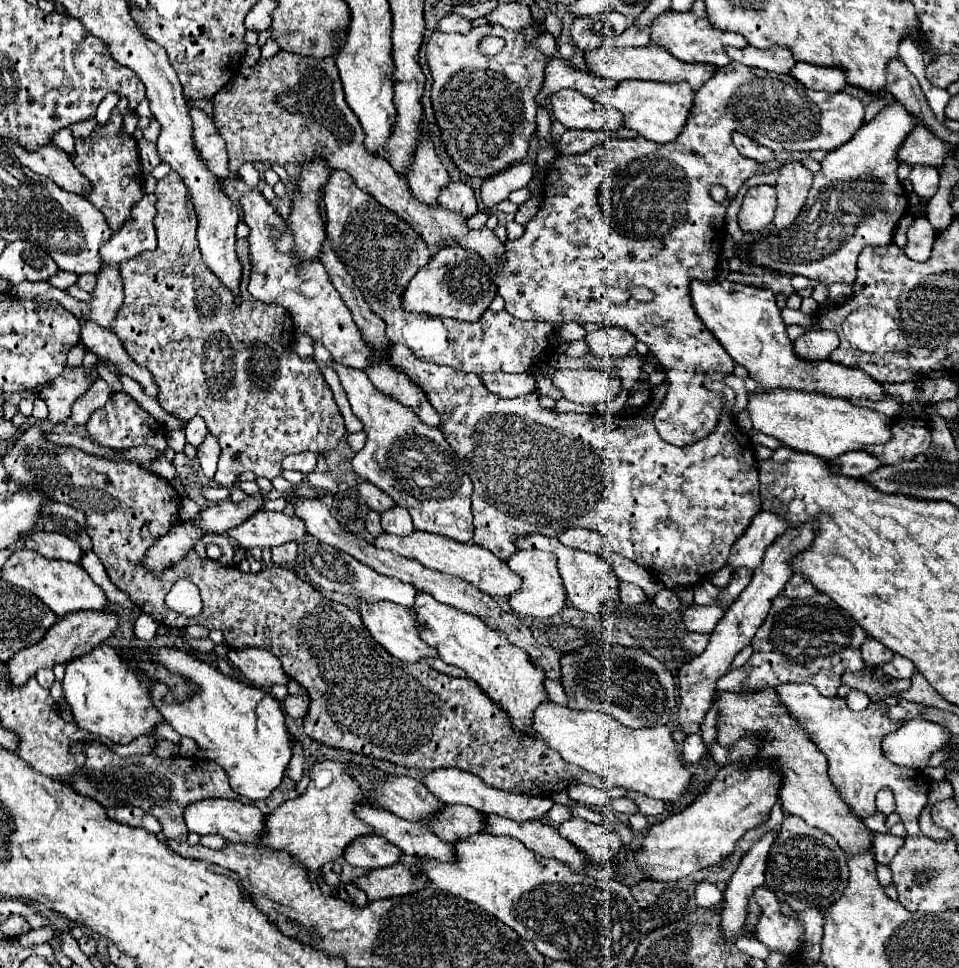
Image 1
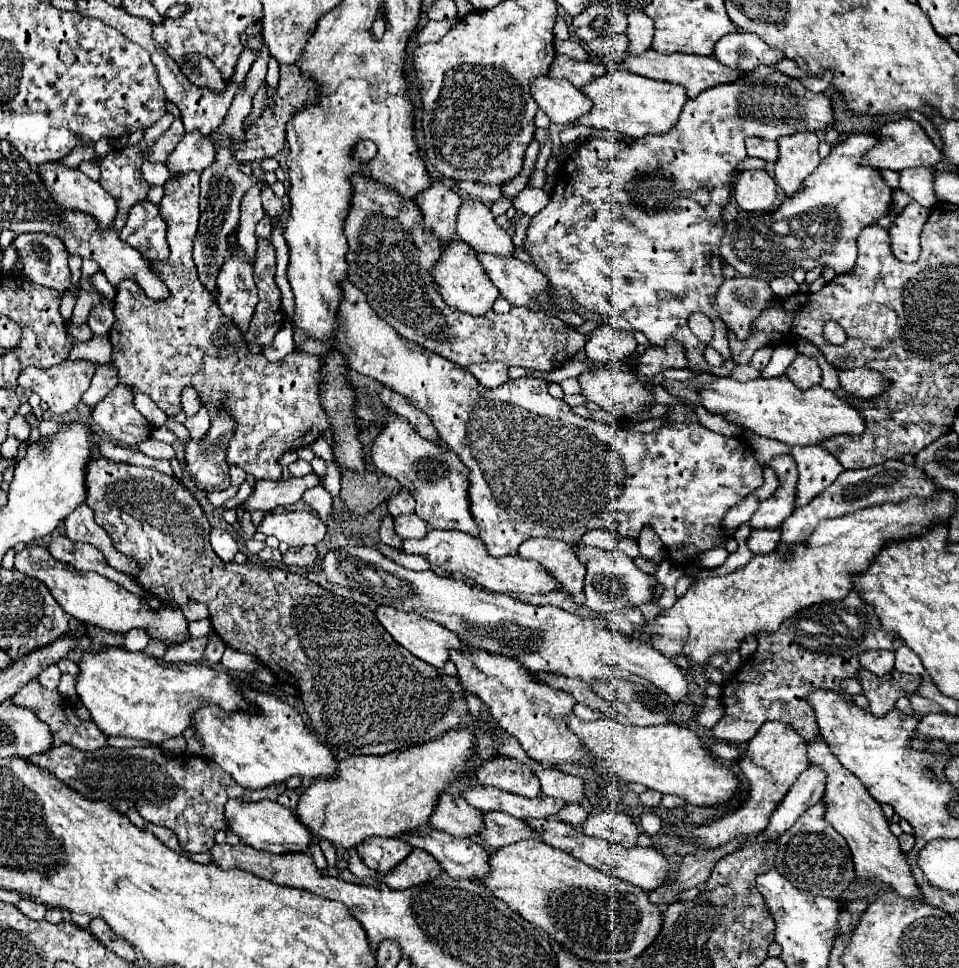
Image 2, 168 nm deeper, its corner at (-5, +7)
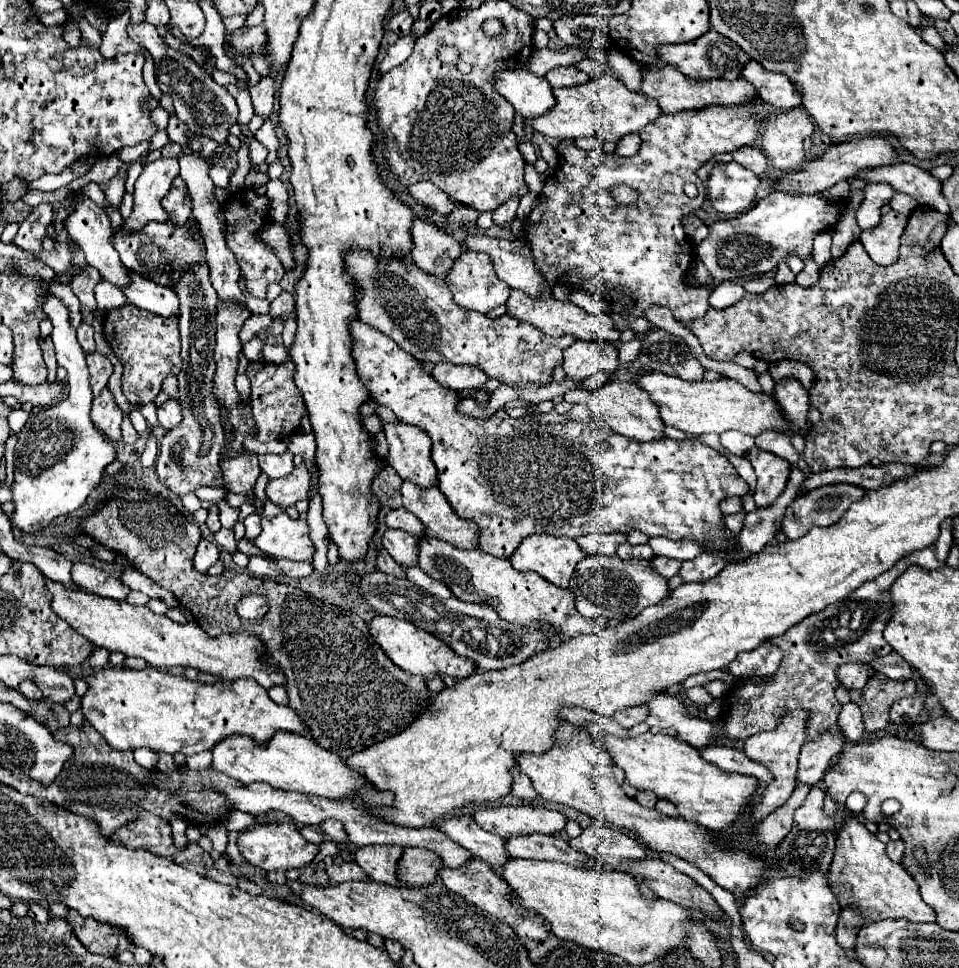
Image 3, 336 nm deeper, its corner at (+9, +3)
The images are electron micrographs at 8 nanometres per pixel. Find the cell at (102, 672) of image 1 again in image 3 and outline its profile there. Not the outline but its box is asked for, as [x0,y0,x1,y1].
[80,666,306,756]

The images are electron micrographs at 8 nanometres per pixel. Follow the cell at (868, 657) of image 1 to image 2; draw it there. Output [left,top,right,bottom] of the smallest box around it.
[860,650,894,676]

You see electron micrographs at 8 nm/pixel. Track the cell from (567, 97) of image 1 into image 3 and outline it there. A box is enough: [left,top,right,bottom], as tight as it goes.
[496,70,554,118]

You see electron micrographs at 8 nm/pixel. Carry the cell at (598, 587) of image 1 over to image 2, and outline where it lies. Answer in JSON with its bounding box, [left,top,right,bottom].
[578,546,660,612]

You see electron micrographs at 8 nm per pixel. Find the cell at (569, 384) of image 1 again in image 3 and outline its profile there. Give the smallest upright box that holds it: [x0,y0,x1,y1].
[586,380,664,442]

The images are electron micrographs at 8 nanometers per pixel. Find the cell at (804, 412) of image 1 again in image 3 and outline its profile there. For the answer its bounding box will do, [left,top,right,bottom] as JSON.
[638,372,790,438]

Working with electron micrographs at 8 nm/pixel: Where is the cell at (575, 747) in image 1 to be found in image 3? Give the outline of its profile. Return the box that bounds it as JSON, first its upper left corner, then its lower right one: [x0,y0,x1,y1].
[604,732,758,830]

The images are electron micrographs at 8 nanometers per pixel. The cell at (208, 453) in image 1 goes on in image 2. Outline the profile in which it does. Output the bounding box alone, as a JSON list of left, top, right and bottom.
[184,404,210,440]

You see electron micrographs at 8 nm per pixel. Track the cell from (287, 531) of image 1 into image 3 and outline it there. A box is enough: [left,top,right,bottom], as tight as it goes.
[254,514,314,562]

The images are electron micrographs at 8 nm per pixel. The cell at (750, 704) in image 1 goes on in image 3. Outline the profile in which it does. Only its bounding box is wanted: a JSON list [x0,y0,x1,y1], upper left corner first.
[824,792,936,922]

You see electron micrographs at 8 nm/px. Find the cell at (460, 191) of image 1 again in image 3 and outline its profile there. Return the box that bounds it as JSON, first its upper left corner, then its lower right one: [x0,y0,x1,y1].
[462,232,550,296]

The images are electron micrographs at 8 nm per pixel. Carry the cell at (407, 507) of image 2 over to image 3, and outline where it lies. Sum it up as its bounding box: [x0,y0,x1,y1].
[386,508,424,538]

